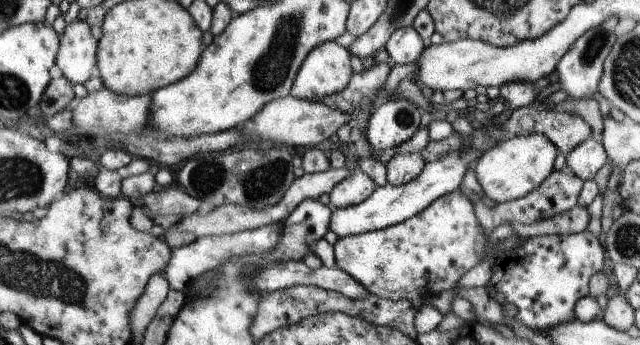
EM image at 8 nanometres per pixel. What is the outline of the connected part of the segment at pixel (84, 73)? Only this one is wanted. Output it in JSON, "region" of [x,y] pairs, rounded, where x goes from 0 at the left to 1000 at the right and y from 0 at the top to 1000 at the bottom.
{"region":[[[128,55],[102,75],[88,191],[111,241],[131,241],[150,214],[156,116],[147,110],[142,75]]]}

